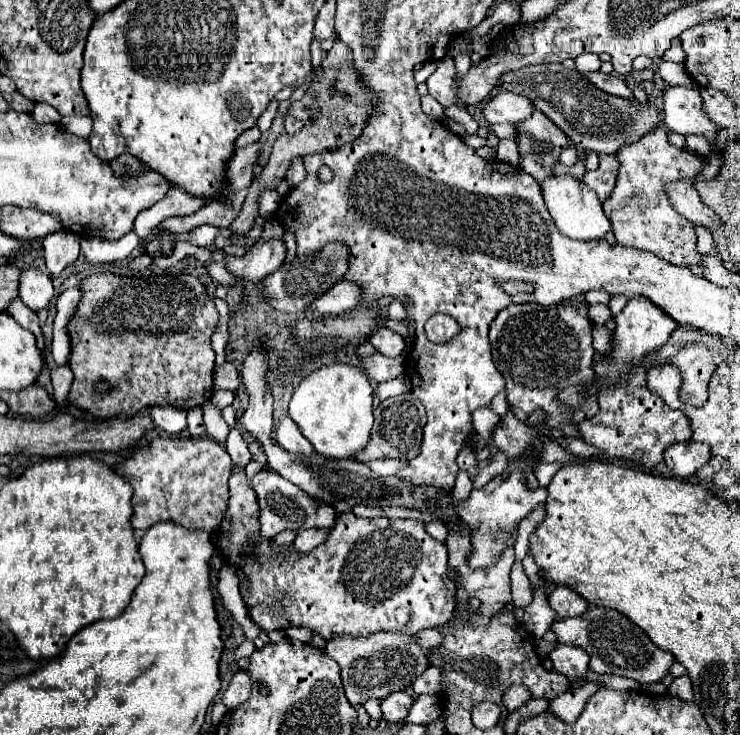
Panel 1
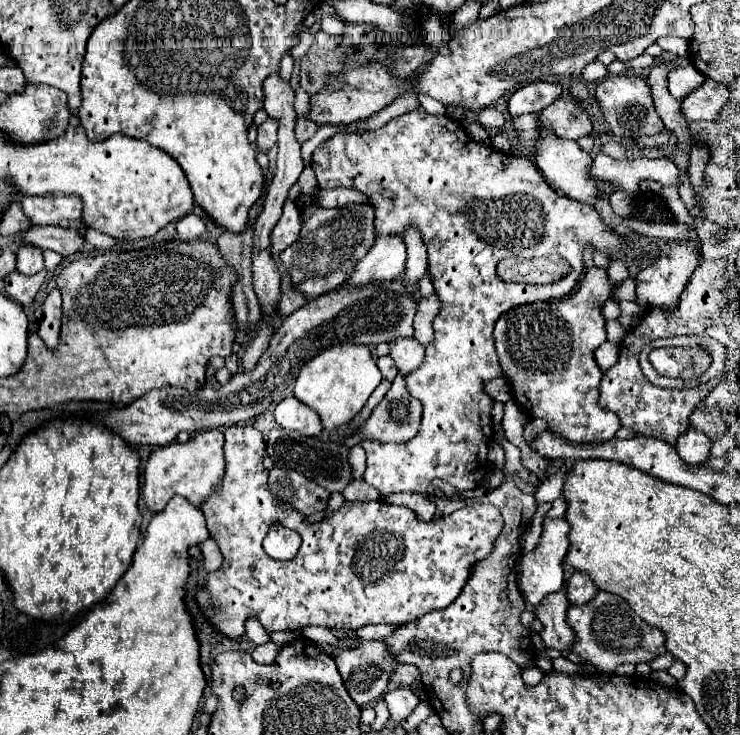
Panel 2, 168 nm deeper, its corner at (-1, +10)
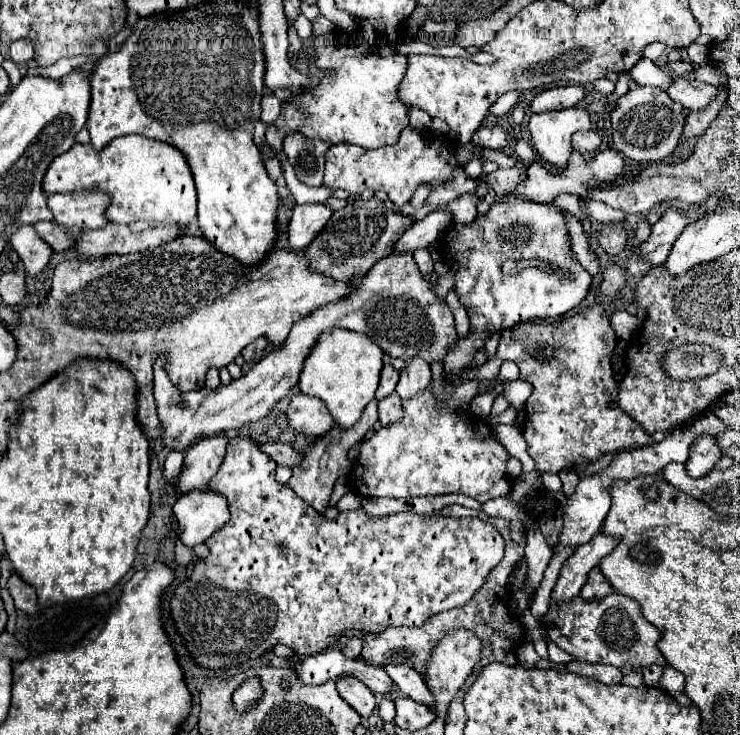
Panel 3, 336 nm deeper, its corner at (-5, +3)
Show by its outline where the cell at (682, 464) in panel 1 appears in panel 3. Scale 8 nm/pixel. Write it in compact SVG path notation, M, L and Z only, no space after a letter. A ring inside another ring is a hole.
M699 435L695 437L695 441L691 443L689 449L689 459L685 463L687 473L691 477L703 477L707 475L715 463L721 459L721 449L717 445L717 439L711 435Z

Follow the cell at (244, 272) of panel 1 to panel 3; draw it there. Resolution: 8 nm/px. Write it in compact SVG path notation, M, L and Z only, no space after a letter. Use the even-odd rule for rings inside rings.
M305 203L295 205L293 215L289 221L289 245L293 249L305 249L317 233L327 225L331 219L333 209L323 203Z

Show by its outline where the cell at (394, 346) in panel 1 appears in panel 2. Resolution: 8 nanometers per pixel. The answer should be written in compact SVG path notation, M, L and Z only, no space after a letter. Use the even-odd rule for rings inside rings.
M397 338L389 342L391 358L395 360L397 368L407 376L415 366L423 360L423 346L415 338Z

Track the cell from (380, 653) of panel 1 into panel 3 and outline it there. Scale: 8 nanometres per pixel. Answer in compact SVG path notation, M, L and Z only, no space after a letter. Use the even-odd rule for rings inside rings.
M337 679L337 691L361 717L369 717L377 705L373 691L363 687L359 679Z

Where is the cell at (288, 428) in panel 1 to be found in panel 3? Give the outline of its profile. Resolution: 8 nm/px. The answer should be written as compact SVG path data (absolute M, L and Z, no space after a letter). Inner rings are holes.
M301 391L293 395L285 413L291 419L293 429L307 437L321 437L335 425L325 403Z

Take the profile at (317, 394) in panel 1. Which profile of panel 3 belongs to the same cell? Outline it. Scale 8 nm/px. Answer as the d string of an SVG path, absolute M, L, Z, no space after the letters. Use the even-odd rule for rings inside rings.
M339 327L323 331L313 347L303 361L297 385L303 393L323 399L337 425L351 427L361 417L365 405L375 397L383 367L383 349L371 337Z

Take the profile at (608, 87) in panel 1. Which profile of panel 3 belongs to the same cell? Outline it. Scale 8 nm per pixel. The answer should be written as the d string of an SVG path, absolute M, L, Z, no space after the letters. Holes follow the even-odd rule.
M633 87L617 99L611 111L613 143L619 153L637 163L659 163L675 151L681 141L687 111L659 87Z

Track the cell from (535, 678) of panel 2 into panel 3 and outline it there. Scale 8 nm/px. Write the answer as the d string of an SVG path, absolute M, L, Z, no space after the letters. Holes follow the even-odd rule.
M523 643L519 647L519 651L517 651L517 657L519 657L521 665L525 665L525 667L535 667L535 663L539 661L539 655L535 653L535 649L533 649L531 643Z

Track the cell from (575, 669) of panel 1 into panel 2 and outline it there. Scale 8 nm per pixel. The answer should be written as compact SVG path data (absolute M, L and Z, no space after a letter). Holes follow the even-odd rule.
M557 592L539 608L537 618L543 622L543 632L541 640L545 642L547 648L555 648L559 652L571 652L575 644L575 632L567 626L565 622L565 610L569 608L569 602L565 598L565 592Z

